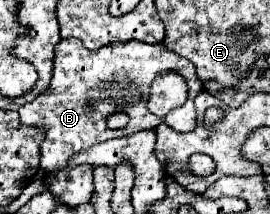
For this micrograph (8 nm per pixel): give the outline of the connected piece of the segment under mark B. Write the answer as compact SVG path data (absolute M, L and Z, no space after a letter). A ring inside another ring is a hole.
M62 39L54 47L54 71L50 85L32 103L18 109L24 125L38 125L46 131L46 139L40 145L40 167L46 173L54 173L64 169L66 161L74 153L86 151L100 141L156 129L160 121L146 109L146 97L150 95L152 81L168 71L176 71L186 79L188 103L170 111L164 121L176 131L192 131L196 127L194 97L204 89L204 85L188 59L168 51L164 45L128 41L88 51L78 39ZM118 111L124 111L130 117L128 125L124 129L108 129L106 119Z

